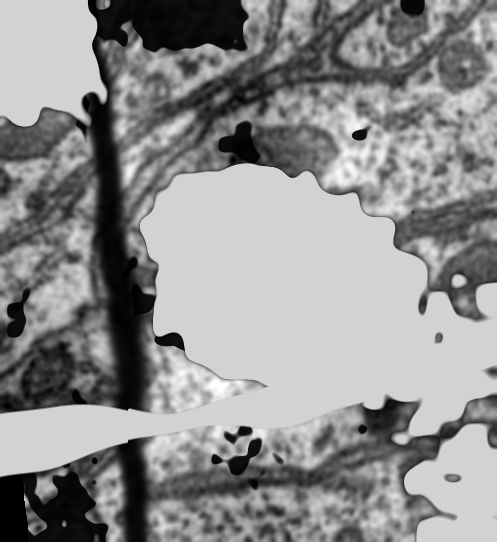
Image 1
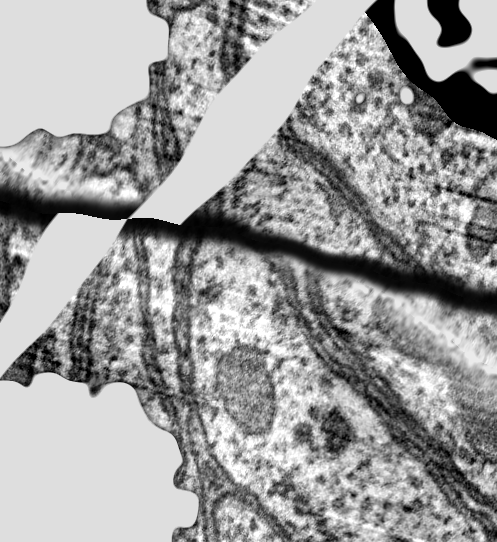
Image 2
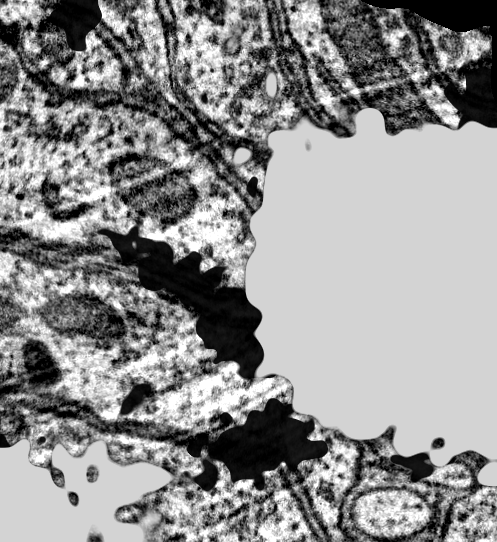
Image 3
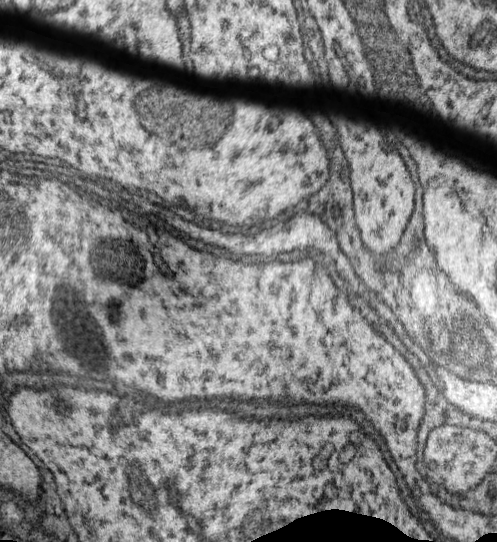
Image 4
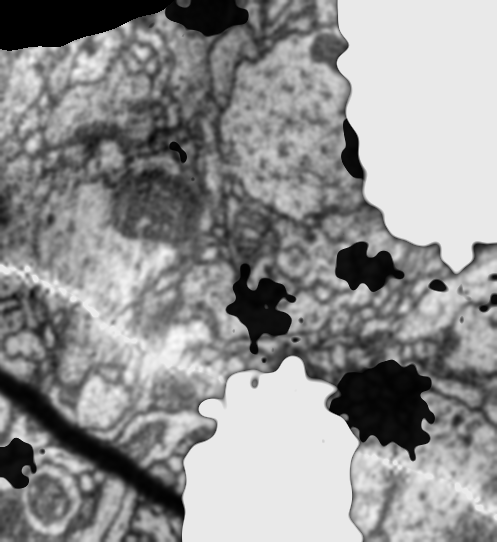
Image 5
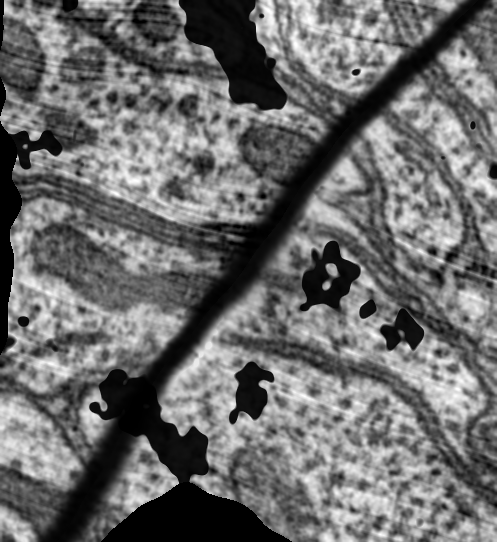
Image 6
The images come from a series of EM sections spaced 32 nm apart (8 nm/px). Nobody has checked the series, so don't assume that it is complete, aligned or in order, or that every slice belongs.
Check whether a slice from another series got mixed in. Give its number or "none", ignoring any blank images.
5

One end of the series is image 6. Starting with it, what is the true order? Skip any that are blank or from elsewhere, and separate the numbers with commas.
6, 2, 3, 1, 4

